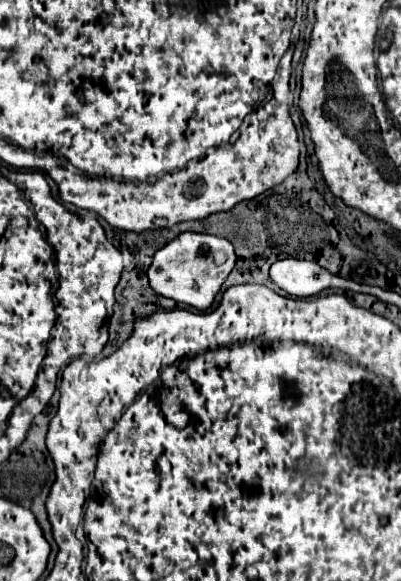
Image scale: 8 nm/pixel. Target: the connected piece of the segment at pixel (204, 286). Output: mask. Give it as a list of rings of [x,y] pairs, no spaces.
[[[180,233],[176,239],[172,239],[166,247],[162,247],[148,269],[150,287],[168,299],[174,299],[178,303],[190,305],[198,311],[210,309],[216,295],[220,293],[222,283],[234,269],[236,255],[234,247],[228,239],[220,239],[206,233]]]

